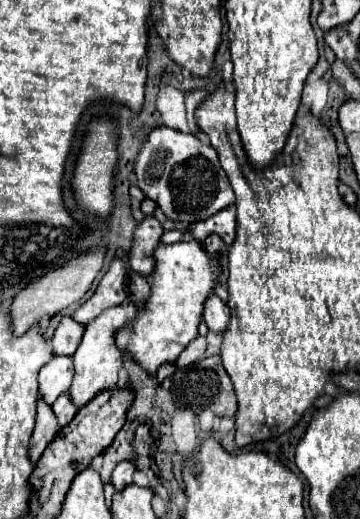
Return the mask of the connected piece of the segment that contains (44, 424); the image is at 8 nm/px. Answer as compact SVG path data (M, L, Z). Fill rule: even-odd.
M41 397L37 401L37 421L35 421L35 431L33 431L33 439L31 439L31 453L35 457L41 457L43 451L47 449L47 445L55 439L55 433L59 433L59 423L57 417L51 409L51 405L47 405Z

